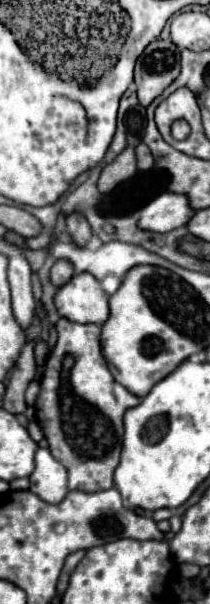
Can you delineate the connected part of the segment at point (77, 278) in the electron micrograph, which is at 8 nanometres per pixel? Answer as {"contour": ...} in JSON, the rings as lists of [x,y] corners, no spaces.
{"contour":[[[89,272],[75,274],[55,294],[57,312],[79,324],[103,324],[109,318],[107,294],[97,278]]]}

